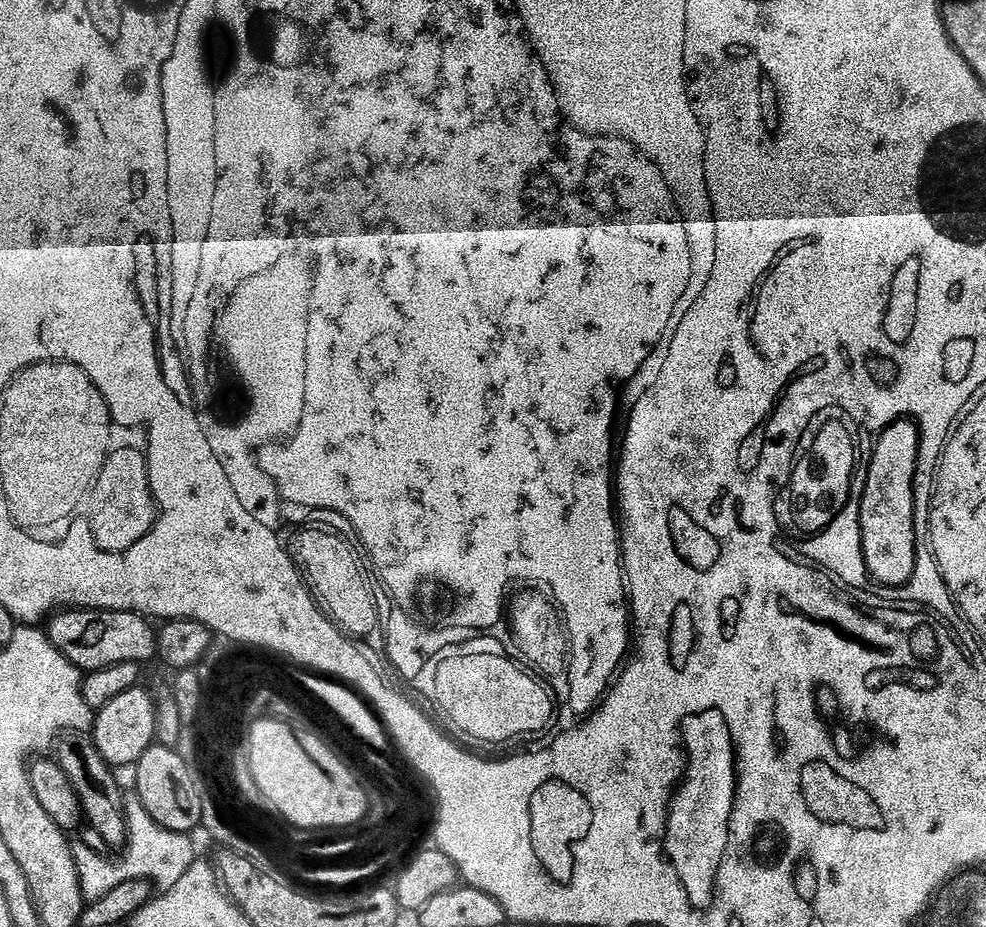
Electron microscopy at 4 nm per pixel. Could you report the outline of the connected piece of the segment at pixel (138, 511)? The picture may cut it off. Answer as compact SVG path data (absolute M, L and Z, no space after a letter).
M116 448L109 451L102 470L94 478L88 495L82 504L82 512L88 515L88 532L91 543L106 552L123 552L134 542L138 542L156 524L156 499L152 497L152 487L148 482L148 458L136 448Z

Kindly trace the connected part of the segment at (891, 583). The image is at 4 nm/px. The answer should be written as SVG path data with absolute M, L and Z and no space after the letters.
M901 418L881 428L875 440L868 469L862 472L864 489L858 492L860 553L864 555L864 571L875 583L883 584L885 588L903 588L916 572L912 500L914 481L918 476L920 430L911 419Z

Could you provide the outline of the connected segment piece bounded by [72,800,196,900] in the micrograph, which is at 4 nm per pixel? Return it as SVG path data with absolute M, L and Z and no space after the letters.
M131 800L124 806L127 836L124 852L118 858L108 858L86 846L73 847L73 864L76 877L80 883L80 894L83 899L95 900L103 897L113 887L125 880L142 880L154 883L175 883L182 874L195 863L194 844L187 833L170 831L160 827L137 800Z

